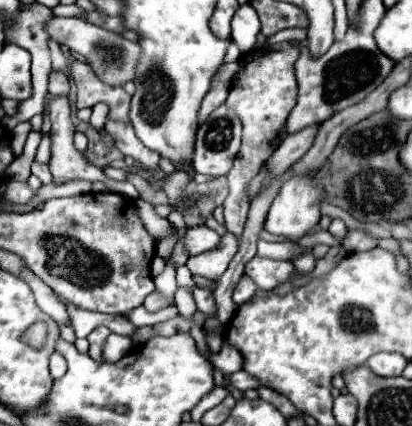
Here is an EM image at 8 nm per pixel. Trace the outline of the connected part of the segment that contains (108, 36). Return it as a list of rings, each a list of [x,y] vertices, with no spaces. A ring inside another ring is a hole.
[[[52,16],[46,22],[46,32],[58,44],[66,44],[72,52],[86,58],[88,64],[92,66],[92,70],[98,74],[98,78],[102,78],[102,82],[106,82],[110,86],[122,86],[124,82],[134,78],[134,66],[138,62],[138,44],[136,42],[124,40],[120,34],[94,26],[90,22],[84,22],[82,18]]]

